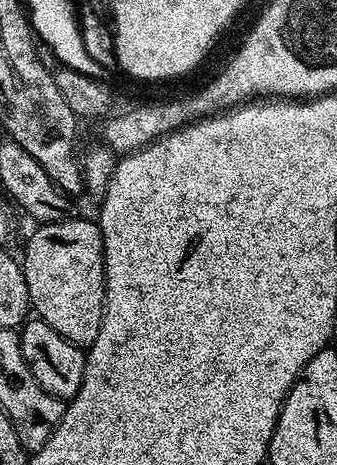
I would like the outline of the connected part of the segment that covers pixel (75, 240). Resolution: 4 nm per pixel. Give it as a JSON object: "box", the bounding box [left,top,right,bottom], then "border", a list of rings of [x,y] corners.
{"box":[21,219,107,350],"border":[[[75,219],[38,225],[23,248],[21,263],[34,315],[53,326],[61,338],[86,350],[101,330],[107,279],[103,276],[103,235],[98,223]]]}

